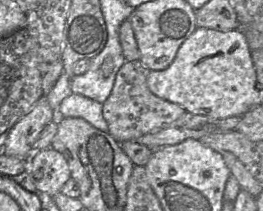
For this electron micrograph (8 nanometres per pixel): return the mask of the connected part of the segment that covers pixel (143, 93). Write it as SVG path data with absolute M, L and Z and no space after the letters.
M125 61L119 69L109 97L102 104L108 133L119 143L138 140L181 117L186 111L180 105L154 95L147 86L149 70L139 61Z

